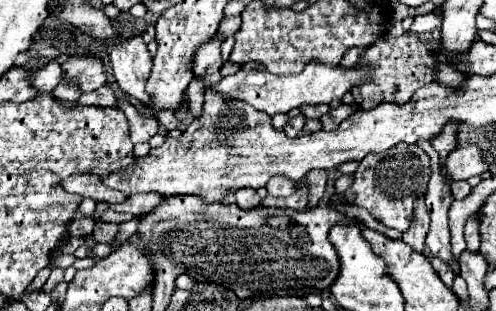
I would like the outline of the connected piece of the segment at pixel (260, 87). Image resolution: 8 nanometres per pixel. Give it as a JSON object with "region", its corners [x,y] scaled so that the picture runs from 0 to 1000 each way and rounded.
{"region":[[[623,206],[607,238],[599,244],[550,244],[534,225],[486,225],[470,244],[454,244],[442,257],[442,270],[425,277],[433,296],[458,315],[490,322],[502,341],[518,347],[522,360],[534,360],[542,373],[554,367],[579,367],[591,347],[603,347],[611,334],[667,334],[671,322],[688,322],[696,296],[712,283],[712,270],[728,270],[736,257],[736,219],[688,219],[688,212],[663,212],[663,206]]]}

